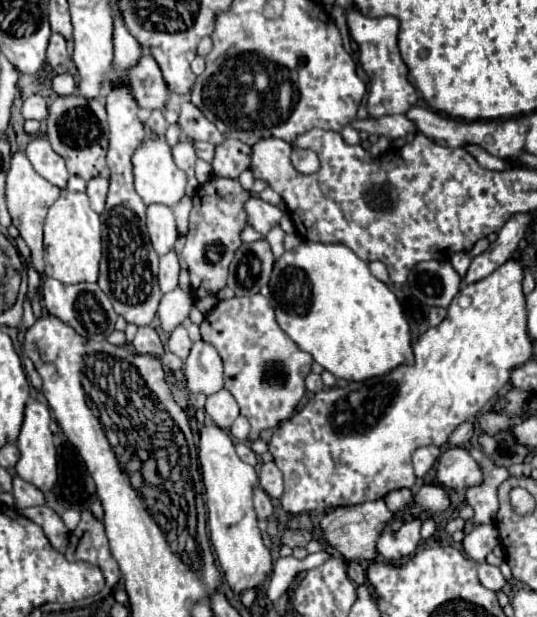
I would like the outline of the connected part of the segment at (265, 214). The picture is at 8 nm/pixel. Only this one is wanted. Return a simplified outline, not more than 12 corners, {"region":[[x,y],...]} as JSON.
{"region":[[251,196],[247,222],[267,234],[287,214],[275,204]]}

